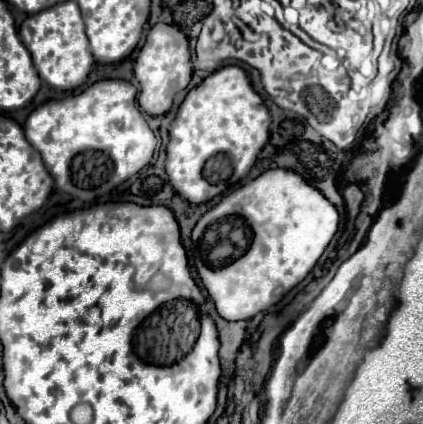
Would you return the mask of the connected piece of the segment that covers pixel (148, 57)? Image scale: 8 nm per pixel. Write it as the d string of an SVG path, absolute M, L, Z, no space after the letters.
M156 23L150 27L146 35L146 43L138 53L138 59L134 63L134 77L140 83L140 109L144 109L148 115L162 115L170 109L172 99L178 91L186 89L192 79L192 61L188 51L188 37L174 25L168 23Z

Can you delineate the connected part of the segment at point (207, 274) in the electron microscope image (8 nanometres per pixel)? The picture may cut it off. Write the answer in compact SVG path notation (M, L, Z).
M272 167L260 173L256 179L224 195L216 207L212 207L204 217L200 217L192 231L192 243L196 251L194 265L216 305L216 311L224 319L250 319L276 305L292 287L296 287L312 271L326 245L338 231L338 225L338 209L318 189L308 185L298 173L290 169Z

